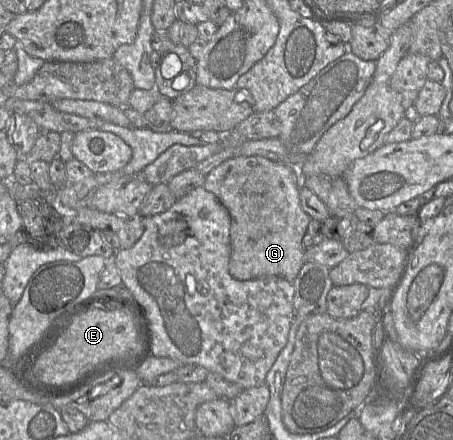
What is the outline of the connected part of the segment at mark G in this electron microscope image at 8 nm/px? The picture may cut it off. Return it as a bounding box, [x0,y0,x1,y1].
[203,156,312,282]

